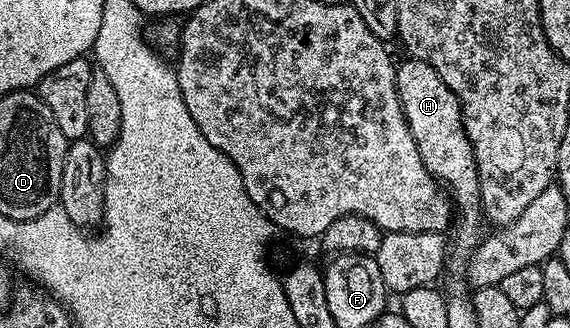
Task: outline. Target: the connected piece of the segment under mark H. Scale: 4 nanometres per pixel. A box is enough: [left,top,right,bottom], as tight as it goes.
[396,56,482,279]

